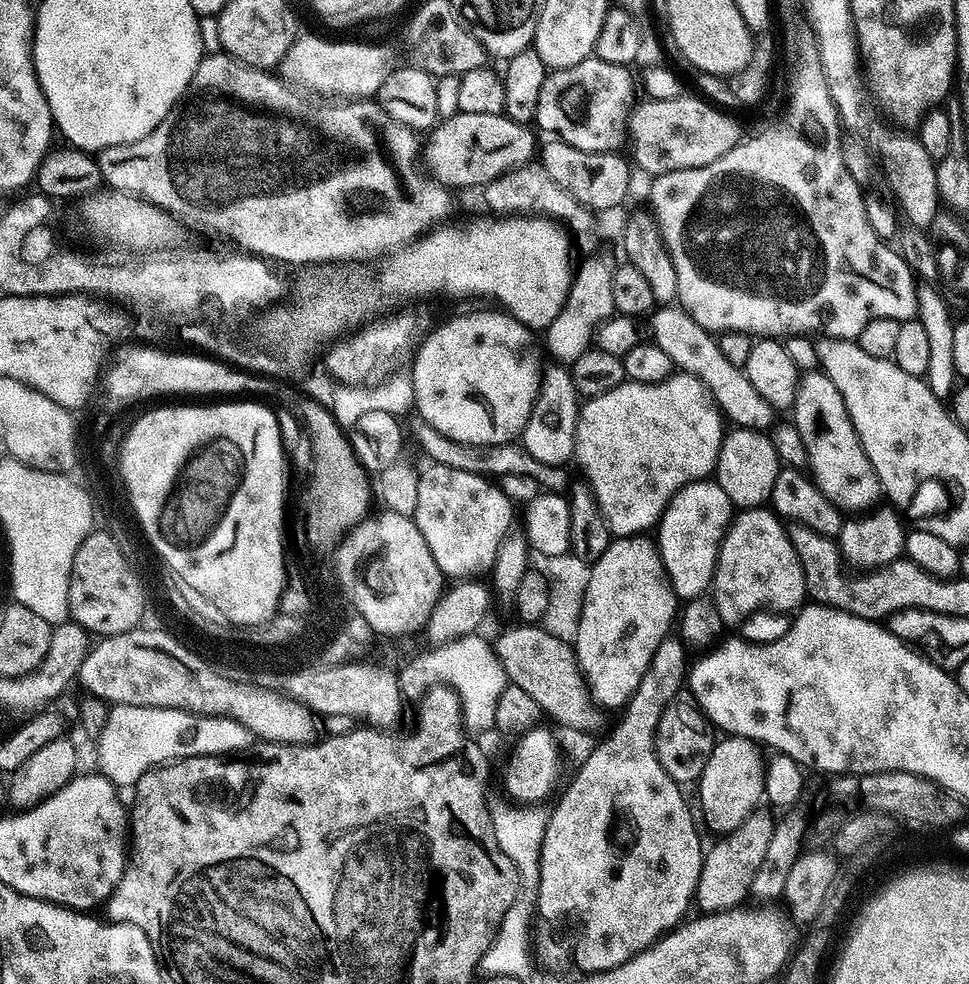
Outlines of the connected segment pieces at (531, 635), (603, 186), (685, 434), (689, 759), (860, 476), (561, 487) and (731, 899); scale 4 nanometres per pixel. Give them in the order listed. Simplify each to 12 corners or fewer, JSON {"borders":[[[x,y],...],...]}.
{"borders":[[[542,626],[494,640],[507,679],[564,728],[604,712],[575,647]],[[548,138],[539,163],[599,214],[627,198],[633,169],[615,152]],[[681,371],[579,405],[574,460],[609,533],[655,529],[726,435]],[[684,690],[664,707],[656,757],[681,786],[699,781],[717,739]],[[801,375],[790,415],[810,475],[848,514],[882,496],[838,386]],[[424,420],[412,432],[435,464],[501,478],[530,476],[567,493],[568,468],[535,460],[519,443],[454,442]],[[751,812],[704,853],[704,914],[749,899],[776,820]]]}

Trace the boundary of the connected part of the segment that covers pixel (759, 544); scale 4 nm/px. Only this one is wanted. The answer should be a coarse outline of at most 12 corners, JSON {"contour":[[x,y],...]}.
{"contour":[[771,507],[735,513],[710,585],[725,626],[805,603]]}

